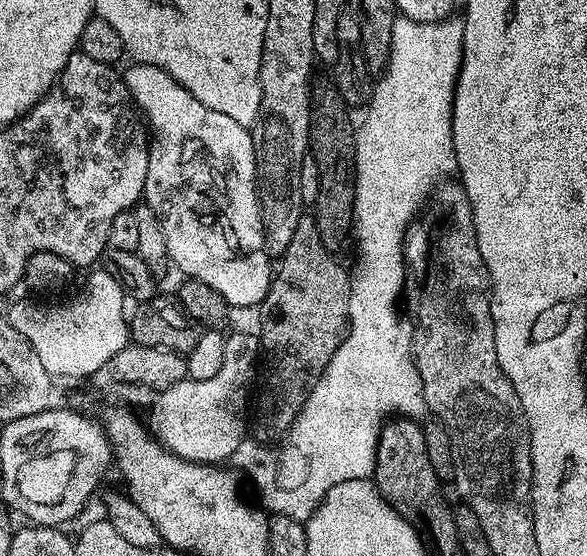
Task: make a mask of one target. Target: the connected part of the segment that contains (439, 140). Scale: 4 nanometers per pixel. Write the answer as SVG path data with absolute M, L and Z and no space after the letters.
M402 16L396 17L387 68L374 83L365 110L367 119L358 123L355 132L353 242L355 238L359 259L355 262L355 270L353 266L351 278L351 303L347 313L349 329L337 352L333 352L333 360L329 360L325 372L309 392L301 412L287 433L282 435L283 447L279 450L279 458L250 440L244 440L233 457L234 469L247 469L248 476L259 485L259 494L271 514L284 514L306 523L332 488L345 484L347 480L361 480L374 475L379 430L388 416L416 420L428 417L421 376L415 367L413 331L401 309L401 299L405 294L403 237L407 234L407 225L415 221L424 209L431 191L456 173L451 121L455 85L462 63L462 21L414 22Z

